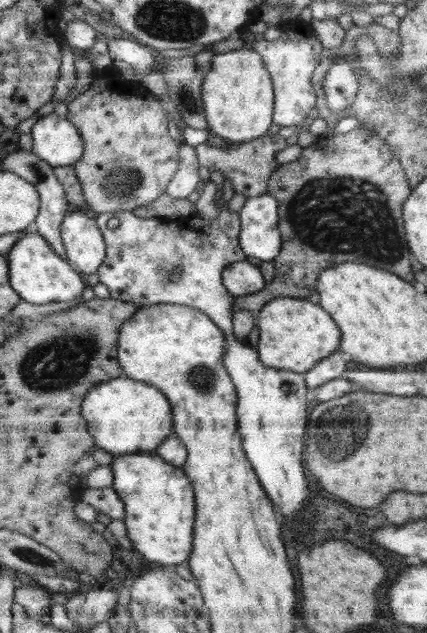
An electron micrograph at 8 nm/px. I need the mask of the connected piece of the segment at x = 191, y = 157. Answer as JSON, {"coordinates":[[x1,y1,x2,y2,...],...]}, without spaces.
{"coordinates":[[181,143,178,157,178,169,168,182,165,193,174,199,186,199,196,189,200,180,195,146]]}

